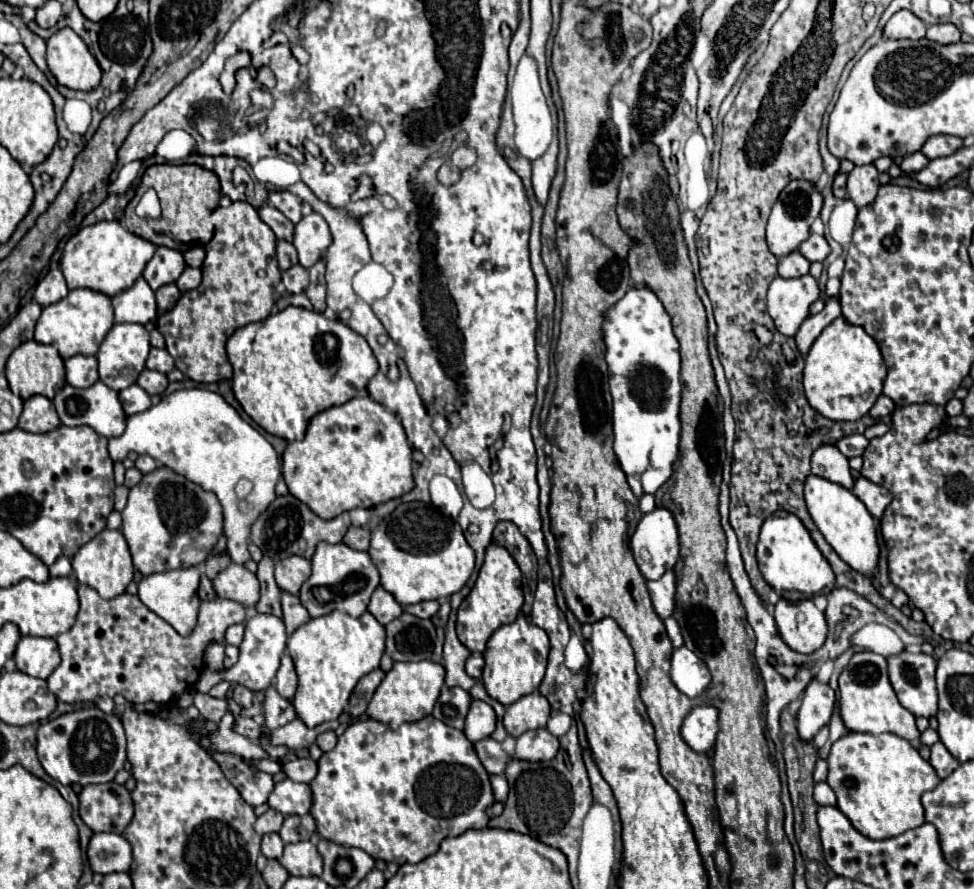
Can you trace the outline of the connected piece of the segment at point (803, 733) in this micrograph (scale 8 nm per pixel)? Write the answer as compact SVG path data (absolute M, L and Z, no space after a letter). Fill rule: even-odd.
M813 679L803 693L801 709L797 713L797 731L803 741L811 741L819 733L819 729L829 723L833 705L835 705L833 689Z

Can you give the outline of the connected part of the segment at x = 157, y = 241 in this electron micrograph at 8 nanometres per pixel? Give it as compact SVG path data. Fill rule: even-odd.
M153 165L145 171L137 193L133 197L133 201L129 201L125 215L123 215L123 223L127 227L127 231L131 231L137 237L143 237L147 241L151 241L157 247L169 247L169 249L177 249L181 253L185 253L191 247L205 247L211 237L213 237L213 223L211 223L211 213L219 207L219 199L221 199L221 189L219 189L219 179L215 173L203 169L203 167L195 167L195 165ZM153 187L161 199L161 209L163 209L163 217L159 221L147 221L141 219L135 213L135 207L139 203L139 191L145 191Z

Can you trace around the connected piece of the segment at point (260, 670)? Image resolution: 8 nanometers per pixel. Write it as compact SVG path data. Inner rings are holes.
M257 613L251 621L245 623L245 639L239 645L239 651L241 651L239 661L231 669L225 669L225 671L219 671L219 673L213 673L213 671L205 669L203 675L199 677L199 683L195 685L195 689L199 693L209 693L209 689L217 681L231 681L231 683L245 685L251 691L265 691L267 687L271 687L271 683L273 683L273 679L277 675L279 659L281 659L285 647L287 647L287 635L285 635L283 621L279 617L275 617L275 615Z

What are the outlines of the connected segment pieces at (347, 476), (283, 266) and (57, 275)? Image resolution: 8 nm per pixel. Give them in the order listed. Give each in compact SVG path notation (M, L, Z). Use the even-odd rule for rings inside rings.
M355 397L349 403L317 413L301 441L283 451L283 479L289 493L319 515L333 519L357 507L371 509L413 489L413 457L405 429L395 413L389 413L371 397Z
M277 241L277 261L279 261L279 269L287 271L289 267L297 265L297 251L293 247L293 243L287 241Z
M53 269L49 271L37 285L35 289L35 295L33 299L41 305L41 307L47 307L47 305L53 305L57 301L61 301L63 297L67 297L69 289L65 285L65 279L63 279L63 273L59 269Z

